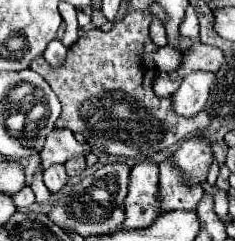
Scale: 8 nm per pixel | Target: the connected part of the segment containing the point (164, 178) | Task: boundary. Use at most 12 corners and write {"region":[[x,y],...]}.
{"region":[[160,163],[160,205],[196,209],[202,185],[186,185],[182,173]]}

